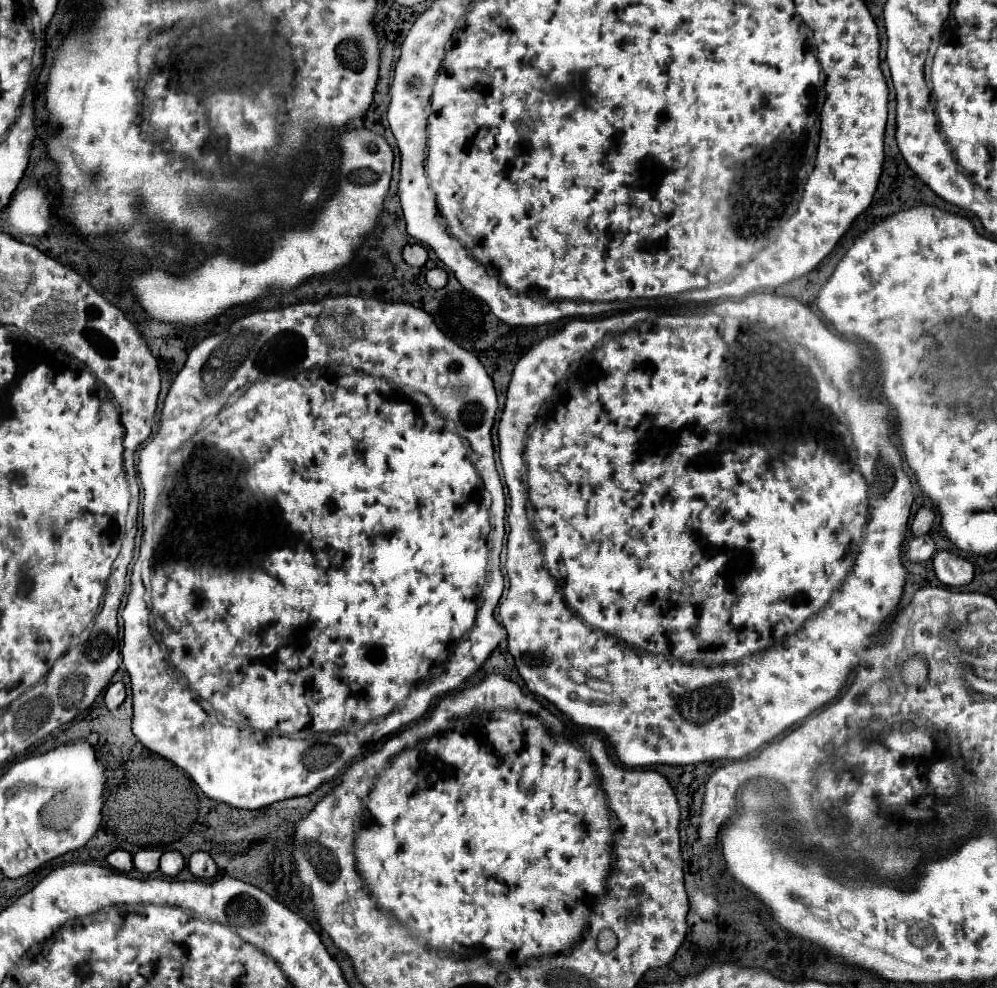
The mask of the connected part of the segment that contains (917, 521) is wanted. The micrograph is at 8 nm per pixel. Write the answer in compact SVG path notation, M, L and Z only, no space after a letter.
M927 506L919 508L917 514L915 514L915 518L913 518L913 524L911 524L913 536L923 536L923 534L927 534L927 532L931 530L933 522L935 522L935 512L933 512L931 508L927 508Z

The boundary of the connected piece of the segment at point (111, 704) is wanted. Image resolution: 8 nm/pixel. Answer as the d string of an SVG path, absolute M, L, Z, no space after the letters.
M115 682L115 684L109 684L107 692L105 692L105 704L109 710L115 710L119 708L121 704L125 702L125 686L123 682Z

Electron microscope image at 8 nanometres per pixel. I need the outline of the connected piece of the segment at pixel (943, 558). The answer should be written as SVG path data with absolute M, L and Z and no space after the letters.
M937 552L933 556L933 570L939 582L949 588L961 588L973 580L973 564L955 552Z

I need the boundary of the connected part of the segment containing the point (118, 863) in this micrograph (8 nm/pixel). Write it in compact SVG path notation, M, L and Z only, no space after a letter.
M113 850L109 856L107 856L107 862L119 870L119 872L131 872L133 870L133 858L129 852L125 850Z

